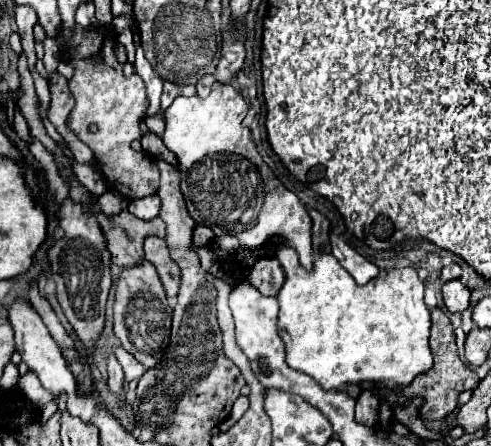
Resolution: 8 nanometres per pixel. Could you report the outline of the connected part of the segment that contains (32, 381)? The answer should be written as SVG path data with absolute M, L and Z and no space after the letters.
M28 370L28 372L20 378L18 384L20 384L20 390L24 392L24 396L26 396L32 404L36 404L36 406L44 406L46 402L52 402L52 400L54 400L54 394L42 388L38 376L36 376L32 370Z

